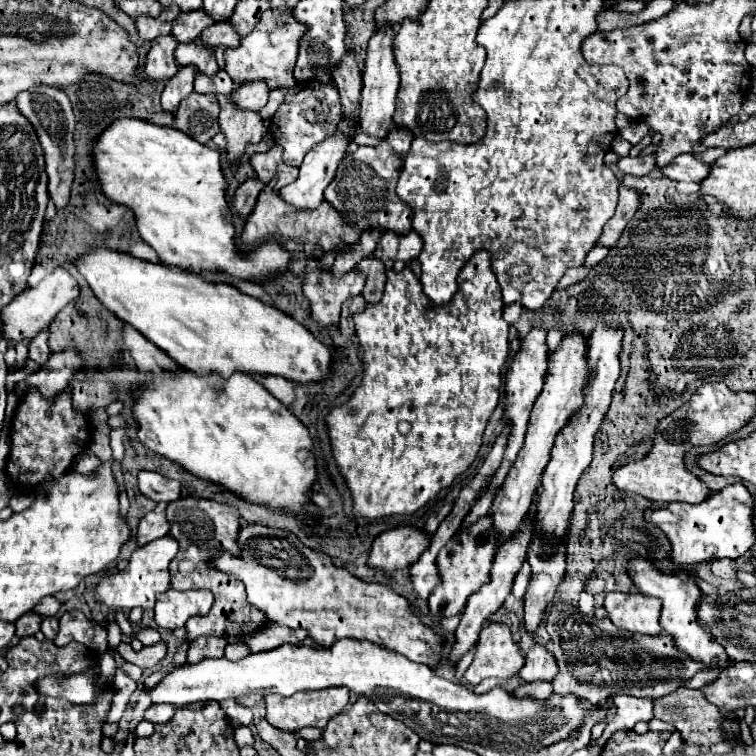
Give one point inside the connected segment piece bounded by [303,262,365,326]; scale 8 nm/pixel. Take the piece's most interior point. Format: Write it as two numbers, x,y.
326,294

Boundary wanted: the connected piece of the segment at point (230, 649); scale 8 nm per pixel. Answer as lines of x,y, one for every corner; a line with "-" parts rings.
229,644
229,646
225,646
225,658
227,660
239,660
239,658
243,658
247,654
249,654
249,650
243,644

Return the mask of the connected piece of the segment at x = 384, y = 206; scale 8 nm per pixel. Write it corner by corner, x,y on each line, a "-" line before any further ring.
391,130
391,134
387,134
387,138
377,146
357,146
357,150
349,152
339,162
337,176
325,188
325,200
341,214
345,224
359,232
383,228
395,234
407,234
411,230
411,212
395,194
395,182
411,140
413,138
407,130

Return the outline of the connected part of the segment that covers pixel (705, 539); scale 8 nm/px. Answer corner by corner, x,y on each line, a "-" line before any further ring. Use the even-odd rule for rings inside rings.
729,484
713,492
699,504
679,504
679,524
663,524
663,532
671,544
671,560
679,564
707,562
713,558
739,558
755,542
755,526
751,518
753,500
743,484

